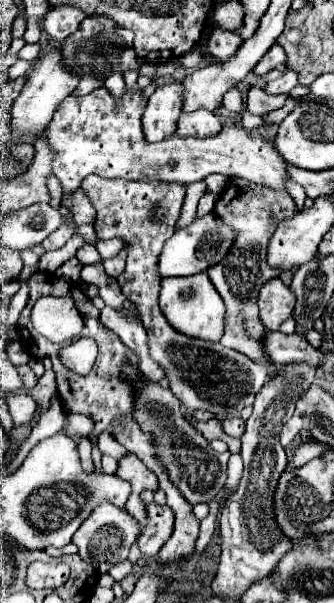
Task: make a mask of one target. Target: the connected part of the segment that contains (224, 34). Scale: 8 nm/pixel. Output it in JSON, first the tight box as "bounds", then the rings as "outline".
{"bounds":[208,29,242,59],"outline":[[[212,29],[208,35],[208,51],[218,57],[218,59],[228,59],[228,55],[234,55],[236,47],[240,47],[242,37],[236,31],[226,31],[226,29]]]}

